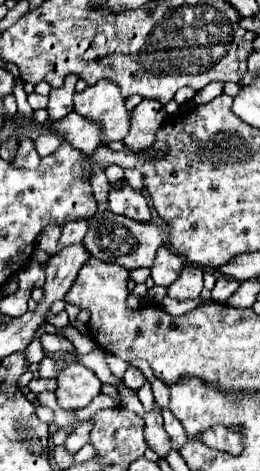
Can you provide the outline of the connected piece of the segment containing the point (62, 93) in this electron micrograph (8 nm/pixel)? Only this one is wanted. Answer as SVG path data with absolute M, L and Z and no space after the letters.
M69 75L59 89L51 89L49 93L49 103L47 103L47 113L51 121L63 119L67 113L73 111L73 95L75 95L75 83L77 75Z

